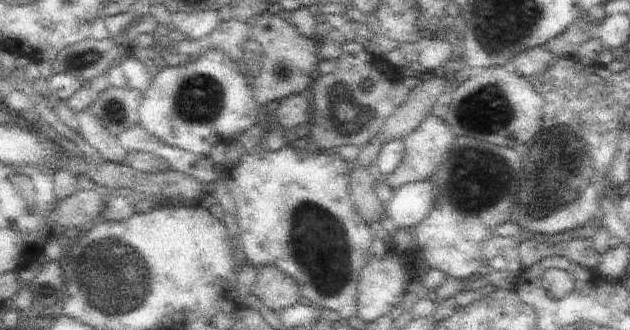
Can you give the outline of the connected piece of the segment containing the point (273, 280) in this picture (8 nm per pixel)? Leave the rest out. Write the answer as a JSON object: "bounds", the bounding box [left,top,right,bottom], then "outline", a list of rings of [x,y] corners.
{"bounds":[253,263,304,314],"outline":[[[274,263],[259,270],[253,294],[278,314],[281,310],[304,301],[300,285],[294,277]]]}

